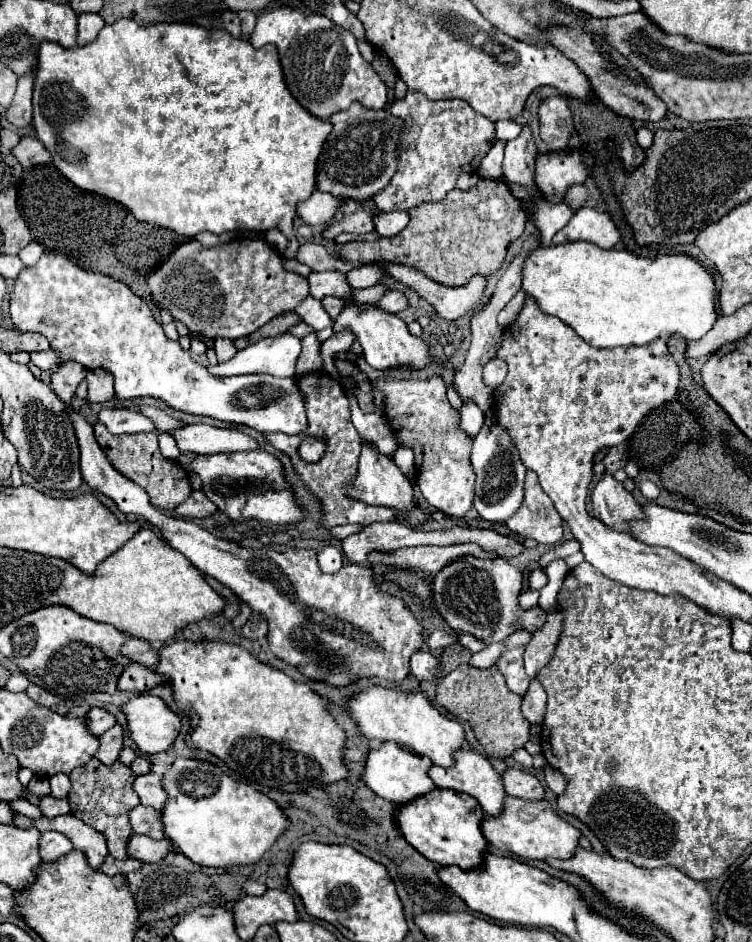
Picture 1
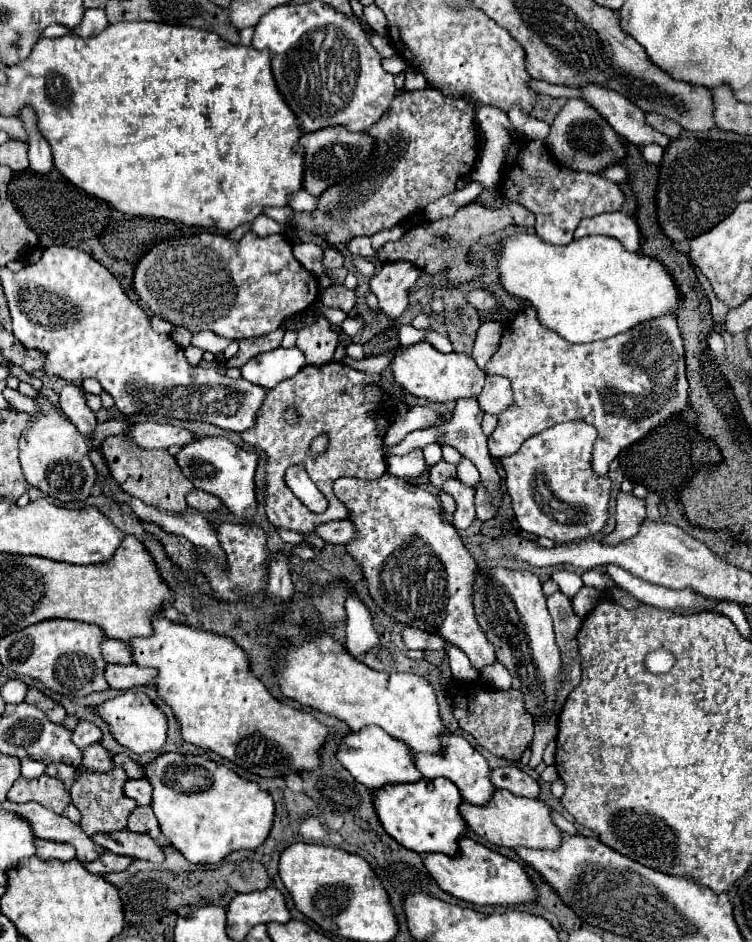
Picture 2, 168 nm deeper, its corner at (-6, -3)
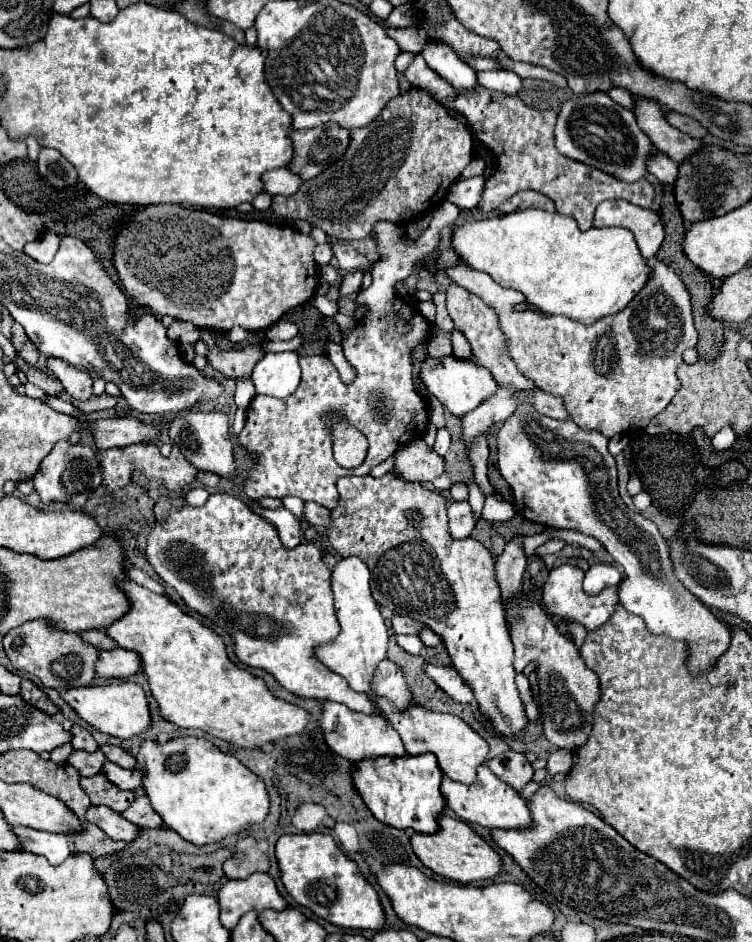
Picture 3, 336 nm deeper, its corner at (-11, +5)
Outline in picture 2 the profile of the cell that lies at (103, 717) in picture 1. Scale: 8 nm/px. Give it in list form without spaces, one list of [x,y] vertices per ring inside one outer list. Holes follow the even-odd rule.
[[[79,721],[79,725],[75,727],[73,731],[73,743],[79,747],[79,749],[85,749],[93,743],[97,743],[101,739],[101,729],[93,723],[87,723],[87,721]]]

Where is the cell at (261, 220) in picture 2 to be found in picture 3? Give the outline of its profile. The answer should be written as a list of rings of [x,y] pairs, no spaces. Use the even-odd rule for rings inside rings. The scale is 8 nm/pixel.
[[[410,89],[404,95],[394,97],[378,119],[374,119],[370,125],[354,129],[352,141],[340,161],[336,161],[334,167],[328,167],[318,177],[304,181],[302,187],[290,195],[282,197],[276,195],[272,201],[272,211],[282,219],[304,219],[316,227],[320,227],[328,239],[364,239],[366,233],[372,231],[372,225],[376,221],[408,221],[420,213],[436,209],[450,189],[450,183],[454,183],[462,169],[472,159],[472,135],[464,123],[462,117],[450,115],[448,109],[434,101],[426,91],[422,89]]]

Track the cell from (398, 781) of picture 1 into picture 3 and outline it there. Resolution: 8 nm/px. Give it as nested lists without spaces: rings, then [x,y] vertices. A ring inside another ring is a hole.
[[[324,703],[324,713],[320,717],[320,727],[324,731],[324,739],[340,757],[346,757],[352,763],[374,759],[374,757],[404,757],[406,749],[402,739],[398,737],[396,729],[380,715],[364,715],[350,711],[346,705],[340,703]]]

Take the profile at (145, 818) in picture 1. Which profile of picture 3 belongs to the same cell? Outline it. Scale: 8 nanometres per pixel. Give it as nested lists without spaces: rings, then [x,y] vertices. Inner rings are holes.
[[[146,795],[136,797],[136,801],[122,813],[122,817],[128,819],[130,823],[138,825],[140,829],[148,829],[148,827],[158,829],[158,827],[164,825],[164,821],[158,817],[158,813],[154,813],[154,809],[152,809]]]

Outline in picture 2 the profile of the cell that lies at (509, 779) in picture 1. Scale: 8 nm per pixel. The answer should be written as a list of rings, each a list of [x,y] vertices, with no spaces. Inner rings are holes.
[[[515,765],[493,769],[491,771],[491,783],[495,787],[507,789],[513,795],[519,795],[519,797],[537,799],[537,795],[539,795],[539,783],[531,775],[527,775],[519,767],[515,767]]]

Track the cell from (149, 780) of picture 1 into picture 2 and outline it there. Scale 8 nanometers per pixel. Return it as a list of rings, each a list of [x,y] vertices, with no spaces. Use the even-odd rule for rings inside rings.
[[[127,779],[125,783],[125,795],[135,799],[137,805],[149,805],[151,803],[151,785],[145,779]]]

